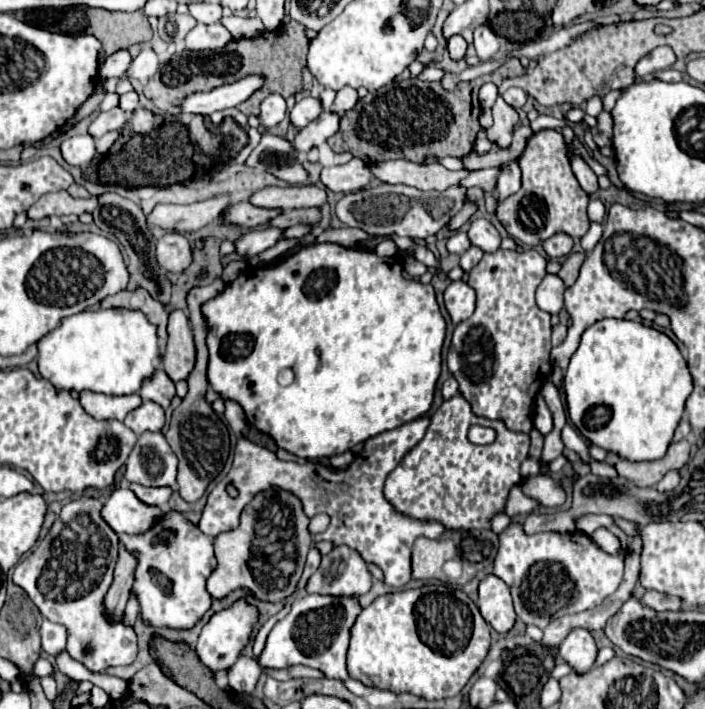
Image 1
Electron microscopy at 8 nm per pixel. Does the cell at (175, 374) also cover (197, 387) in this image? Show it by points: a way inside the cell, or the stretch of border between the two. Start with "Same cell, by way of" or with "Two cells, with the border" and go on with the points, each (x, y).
Two cells, with the border (187, 312), (187, 316), (189, 317), (192, 326), (196, 346), (196, 364), (193, 373), (190, 375), (190, 377), (188, 377), (187, 380)

